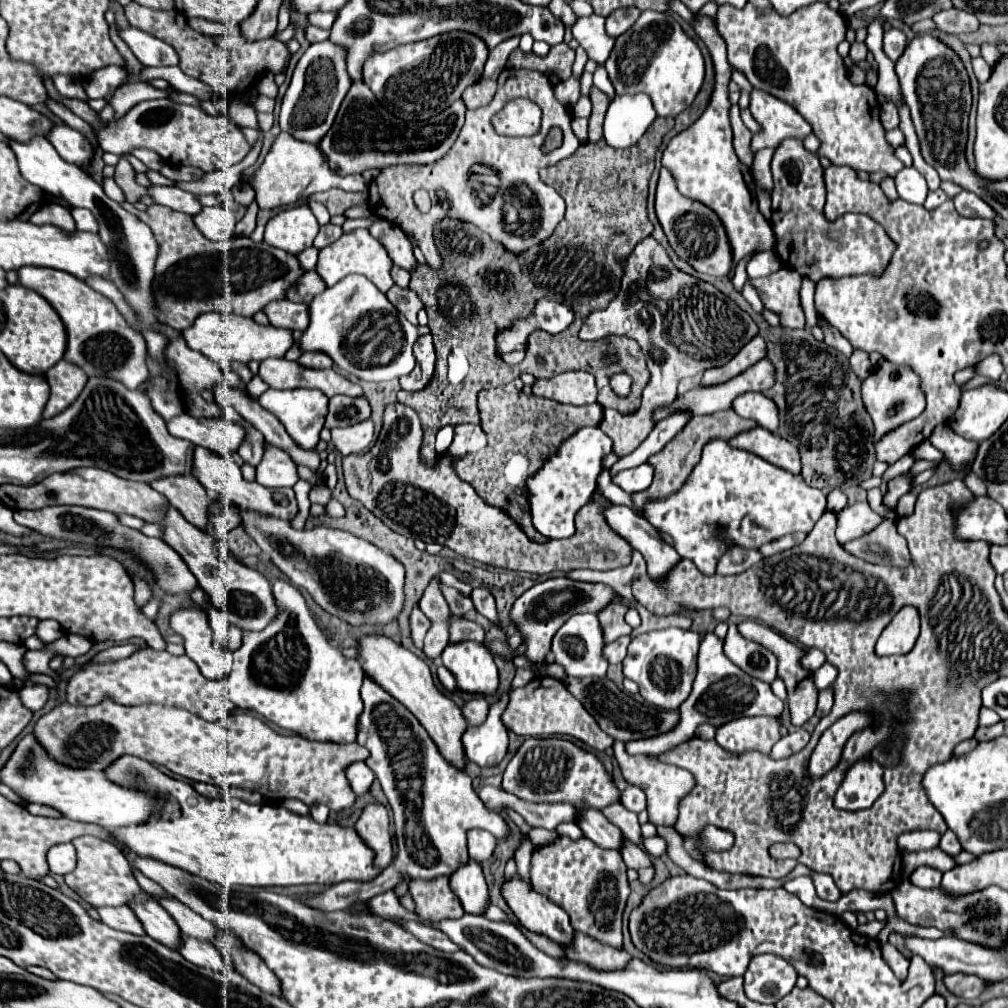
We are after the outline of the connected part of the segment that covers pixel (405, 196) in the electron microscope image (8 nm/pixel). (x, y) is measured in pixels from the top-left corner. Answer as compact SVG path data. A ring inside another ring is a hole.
M504 69L498 77L498 91L494 101L488 107L480 107L474 111L466 111L466 123L452 145L452 149L438 161L430 165L390 165L380 169L380 175L370 183L370 195L368 195L368 207L376 217L382 217L386 221L392 221L408 237L414 237L418 247L422 249L428 265L440 267L442 259L434 247L432 237L432 225L438 223L444 217L462 219L468 223L474 223L484 233L488 233L494 241L502 243L512 253L524 253L532 245L542 243L548 239L556 225L564 217L564 199L556 193L556 189L548 187L538 171L542 167L556 165L558 161L570 157L580 141L574 135L572 127L572 115L566 105L562 105L554 97L554 87L546 73L528 71L528 69ZM516 97L526 97L542 107L542 131L534 137L502 137L494 135L490 117L498 113L504 103ZM552 127L560 127L564 131L564 143L560 149L556 149L556 155L544 155L542 143ZM472 165L486 165L498 171L498 191L486 191L482 183L472 183ZM416 189L426 189L432 199L432 209L428 213L418 213L412 193Z

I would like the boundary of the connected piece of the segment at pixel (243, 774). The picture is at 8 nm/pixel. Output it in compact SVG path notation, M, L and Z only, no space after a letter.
M112 699L92 707L60 703L38 719L32 735L62 765L104 771L118 757L134 755L152 765L164 765L190 781L218 785L218 801L232 801L232 807L236 798L230 797L230 787L240 787L258 791L266 799L290 797L306 805L322 803L332 811L346 809L356 795L344 771L350 763L368 757L368 751L358 743L336 745L310 741L300 735L280 735L248 713L230 713L228 719L210 723L178 707L154 703L122 707Z

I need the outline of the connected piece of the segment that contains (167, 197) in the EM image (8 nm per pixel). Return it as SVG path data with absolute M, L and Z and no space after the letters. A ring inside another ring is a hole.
M148 187L150 189L150 195L152 199L158 203L158 205L166 205L170 209L176 209L176 211L182 211L182 213L190 213L192 217L200 213L202 205L198 205L198 197L180 189L180 187Z

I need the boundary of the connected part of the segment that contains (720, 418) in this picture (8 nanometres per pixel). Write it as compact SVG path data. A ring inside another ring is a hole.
M726 409L714 415L702 415L702 417L690 417L688 423L684 425L682 433L678 433L678 437L674 437L674 441L666 443L666 449L658 451L654 457L650 457L650 465L654 467L654 481L650 485L650 489L636 493L632 499L636 503L638 509L642 509L642 505L648 499L662 499L668 497L670 493L676 493L688 479L688 475L692 473L692 467L696 465L696 461L700 459L702 447L710 441L710 439L730 439L742 431L750 431L754 429L758 423L750 421L750 419L742 419L738 417L738 413L734 413L734 409Z

